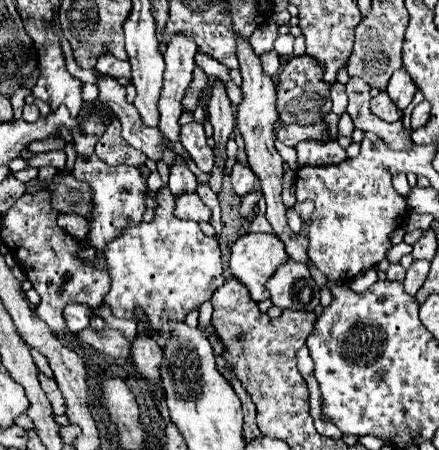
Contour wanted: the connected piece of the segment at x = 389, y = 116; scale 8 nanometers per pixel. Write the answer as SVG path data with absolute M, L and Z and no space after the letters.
M380 91L376 97L372 97L370 111L374 115L378 115L380 119L384 119L384 121L398 121L398 119L402 119L402 111L398 111L394 107L394 103L388 99L386 91Z

